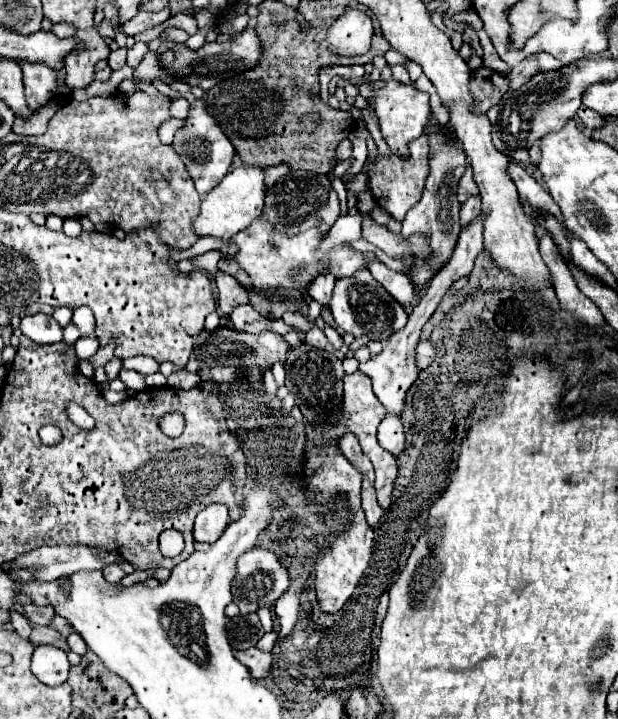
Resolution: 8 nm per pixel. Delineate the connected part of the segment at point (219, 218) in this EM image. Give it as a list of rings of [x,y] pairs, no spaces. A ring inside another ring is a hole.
[[[237,166],[233,168],[217,188],[213,188],[201,202],[201,212],[195,218],[193,230],[199,236],[215,236],[229,240],[239,230],[247,228],[263,212],[265,204],[265,170],[261,166]]]

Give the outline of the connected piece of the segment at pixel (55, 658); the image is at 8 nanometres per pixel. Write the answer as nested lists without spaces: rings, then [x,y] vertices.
[[[37,646],[31,660],[31,672],[49,686],[57,686],[67,680],[69,660],[57,646]]]

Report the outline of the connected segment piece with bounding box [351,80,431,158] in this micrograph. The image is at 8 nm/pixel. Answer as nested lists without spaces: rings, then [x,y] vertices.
[[[351,80],[355,84],[359,84],[361,96],[371,98],[373,100],[373,108],[377,112],[379,118],[379,126],[381,126],[381,134],[385,138],[385,142],[389,144],[391,152],[401,156],[401,158],[409,158],[409,150],[407,144],[413,142],[415,138],[419,138],[429,122],[431,116],[431,108],[429,108],[429,94],[425,92],[417,92],[411,84],[401,84],[395,80],[387,80],[387,82],[361,82],[361,80]]]

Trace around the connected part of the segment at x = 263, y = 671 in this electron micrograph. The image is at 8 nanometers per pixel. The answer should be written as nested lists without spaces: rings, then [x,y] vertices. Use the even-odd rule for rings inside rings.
[[[247,648],[235,654],[237,660],[241,660],[251,672],[253,678],[265,678],[271,672],[273,666],[273,654],[271,652],[261,652],[259,648]]]

